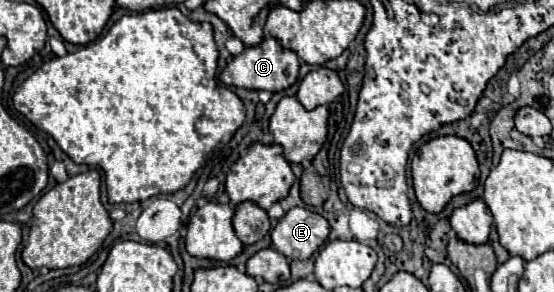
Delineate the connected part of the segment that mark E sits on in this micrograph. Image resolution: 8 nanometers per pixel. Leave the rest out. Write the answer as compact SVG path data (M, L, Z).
M291 207L273 227L271 241L279 253L291 259L309 259L327 239L329 221L307 209Z

